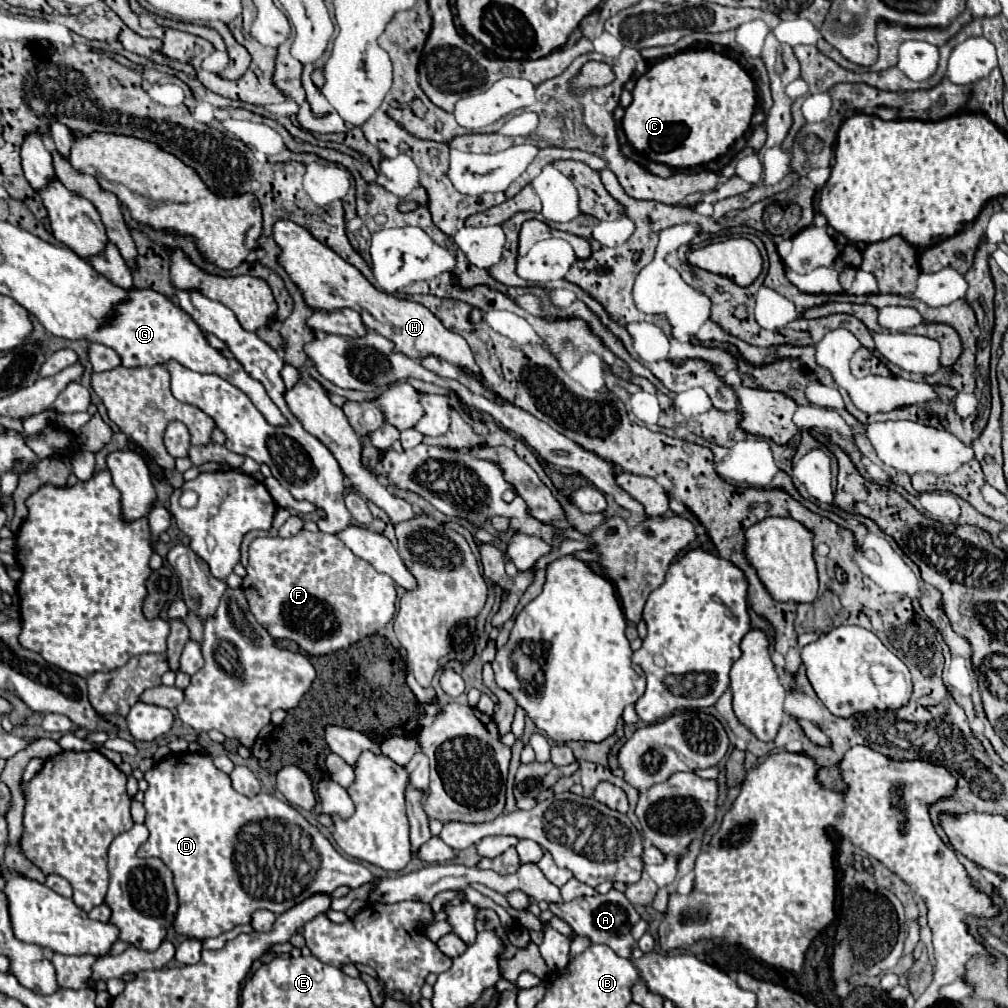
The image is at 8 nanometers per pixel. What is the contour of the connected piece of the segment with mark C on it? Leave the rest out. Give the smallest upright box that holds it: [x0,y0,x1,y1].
[622,49,756,169]

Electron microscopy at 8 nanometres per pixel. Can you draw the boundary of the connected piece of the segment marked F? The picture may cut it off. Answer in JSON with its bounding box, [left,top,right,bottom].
[244,531,396,655]

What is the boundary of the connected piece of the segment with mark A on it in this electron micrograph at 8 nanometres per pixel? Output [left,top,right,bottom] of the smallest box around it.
[550,889,640,957]

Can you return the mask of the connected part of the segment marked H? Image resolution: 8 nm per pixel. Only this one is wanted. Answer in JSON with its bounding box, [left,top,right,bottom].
[272,219,502,405]

